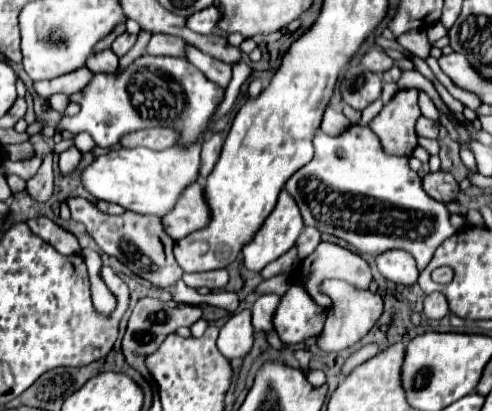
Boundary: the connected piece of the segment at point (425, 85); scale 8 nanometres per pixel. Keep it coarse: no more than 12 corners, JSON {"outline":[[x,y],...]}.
{"outline":[[417,70],[402,71],[399,88],[423,88],[445,116],[449,108],[435,86]]}

